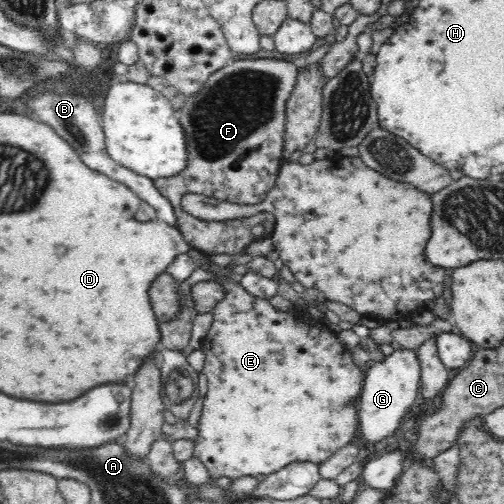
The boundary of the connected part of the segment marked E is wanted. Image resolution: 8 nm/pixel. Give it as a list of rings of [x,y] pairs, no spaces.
[[[195,247],[189,248],[186,253],[195,260],[198,269],[202,268],[202,270],[210,272],[212,281],[217,282],[223,288],[223,297],[211,308],[212,316],[214,317],[212,326],[210,326],[210,330],[202,338],[201,342],[200,349],[205,356],[202,373],[208,380],[208,392],[203,397],[202,414],[200,414],[198,426],[196,426],[198,434],[196,434],[194,440],[191,440],[194,443],[193,457],[198,458],[204,464],[204,468],[210,474],[210,478],[214,480],[224,476],[224,478],[236,480],[244,476],[269,475],[294,461],[312,461],[320,464],[334,456],[338,449],[344,448],[344,446],[352,442],[356,432],[358,432],[358,400],[361,397],[361,390],[365,381],[365,368],[354,364],[350,349],[339,341],[337,333],[333,332],[330,334],[330,332],[324,332],[320,328],[308,326],[306,321],[304,322],[298,318],[294,310],[281,311],[272,307],[268,300],[248,294],[243,290],[242,285],[239,283],[239,278],[232,271],[233,266],[218,265],[218,263],[208,259],[210,254],[205,254]]]

